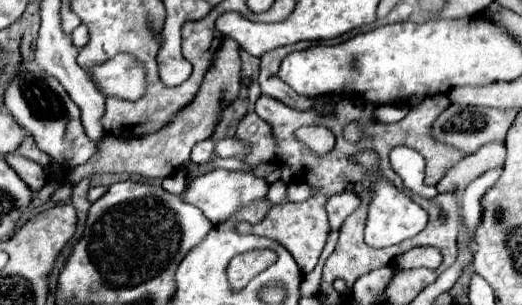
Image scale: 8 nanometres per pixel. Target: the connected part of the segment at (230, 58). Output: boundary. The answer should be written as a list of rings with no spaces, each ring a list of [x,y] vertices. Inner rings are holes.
[[[225,37],[221,47],[215,53],[215,61],[211,69],[207,71],[203,85],[195,99],[183,107],[165,127],[161,127],[155,133],[149,133],[145,137],[125,139],[125,137],[103,137],[99,139],[99,155],[91,159],[91,163],[85,163],[83,167],[77,167],[69,175],[69,183],[79,183],[83,177],[91,173],[129,173],[129,175],[141,175],[147,179],[163,179],[175,171],[179,171],[187,161],[189,153],[195,143],[205,141],[213,135],[221,111],[231,105],[241,89],[241,59],[239,59],[239,43],[235,39]]]

